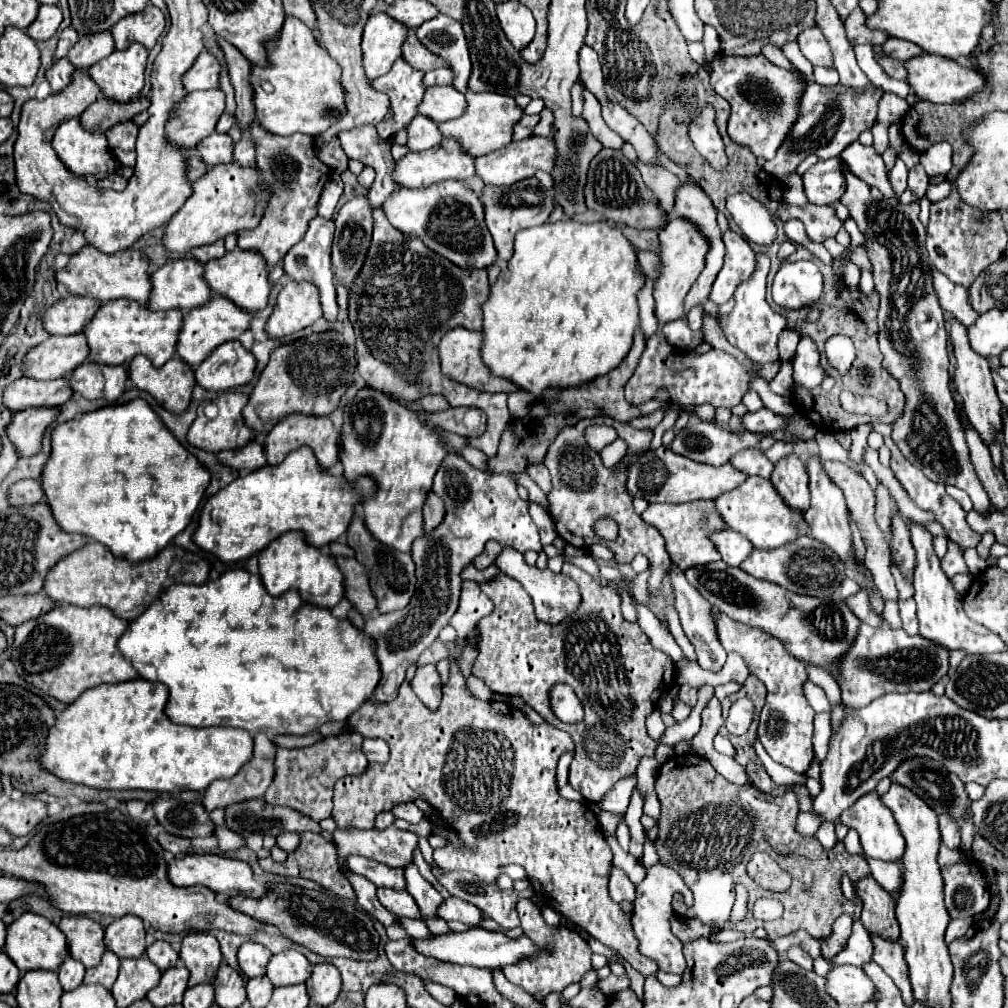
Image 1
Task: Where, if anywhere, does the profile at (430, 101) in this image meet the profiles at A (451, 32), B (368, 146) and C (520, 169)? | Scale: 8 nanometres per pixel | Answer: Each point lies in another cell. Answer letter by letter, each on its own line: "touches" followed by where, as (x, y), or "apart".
A: touches (457, 88)
B: apart
C: apart

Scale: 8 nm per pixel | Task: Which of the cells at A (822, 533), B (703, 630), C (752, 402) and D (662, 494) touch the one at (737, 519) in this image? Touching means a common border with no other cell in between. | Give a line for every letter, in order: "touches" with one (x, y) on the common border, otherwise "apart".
A: touches (805, 522)
B: apart
C: apart
D: touches (733, 489)

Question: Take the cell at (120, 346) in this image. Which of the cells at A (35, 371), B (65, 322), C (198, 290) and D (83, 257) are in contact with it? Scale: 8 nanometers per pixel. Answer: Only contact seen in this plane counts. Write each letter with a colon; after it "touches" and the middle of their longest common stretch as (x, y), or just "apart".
A: touches (87, 344)
B: touches (93, 317)
C: touches (165, 309)
D: touches (125, 298)

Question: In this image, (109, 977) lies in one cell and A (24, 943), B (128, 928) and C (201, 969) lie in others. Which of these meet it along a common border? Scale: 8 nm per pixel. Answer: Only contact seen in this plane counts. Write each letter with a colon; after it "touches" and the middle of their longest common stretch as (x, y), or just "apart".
A: apart
B: touches (114, 953)
C: apart

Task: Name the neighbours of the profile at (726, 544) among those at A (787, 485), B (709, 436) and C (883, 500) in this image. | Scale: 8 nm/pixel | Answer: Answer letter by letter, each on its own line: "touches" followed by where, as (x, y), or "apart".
A: apart
B: apart
C: apart

